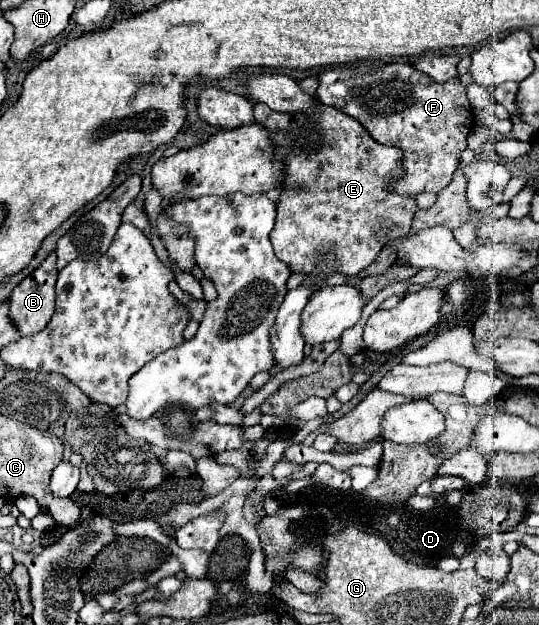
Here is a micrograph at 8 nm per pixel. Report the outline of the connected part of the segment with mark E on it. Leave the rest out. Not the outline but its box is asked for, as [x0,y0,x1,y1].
[254,104,416,276]

